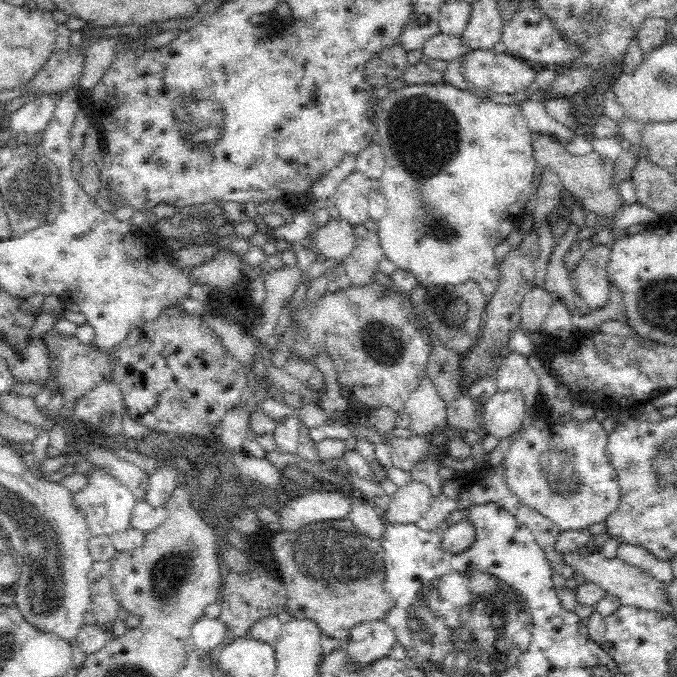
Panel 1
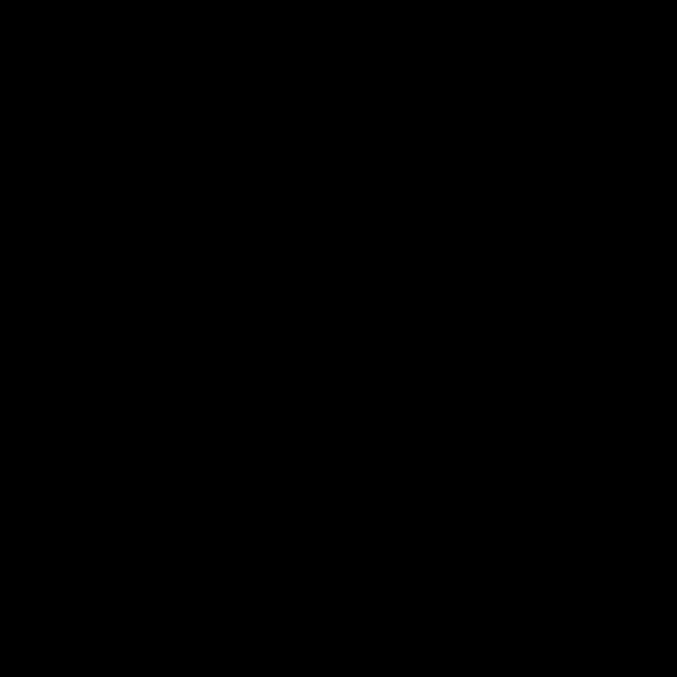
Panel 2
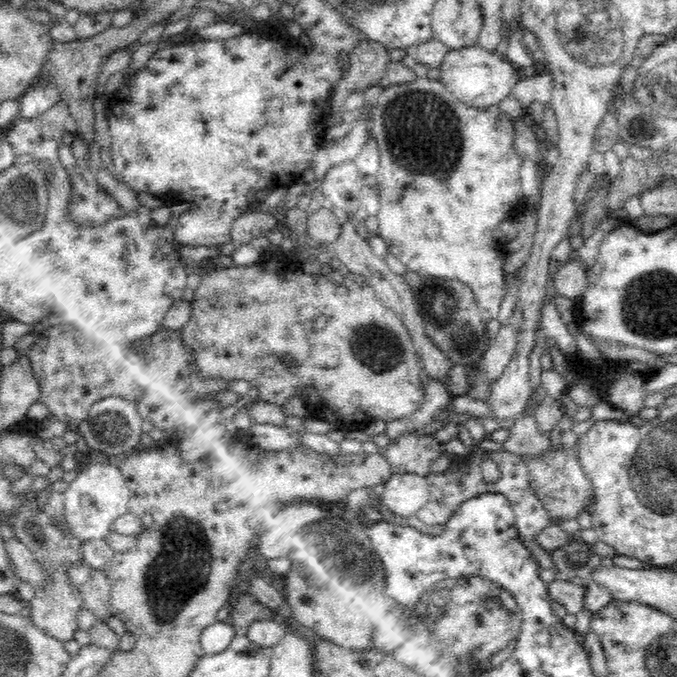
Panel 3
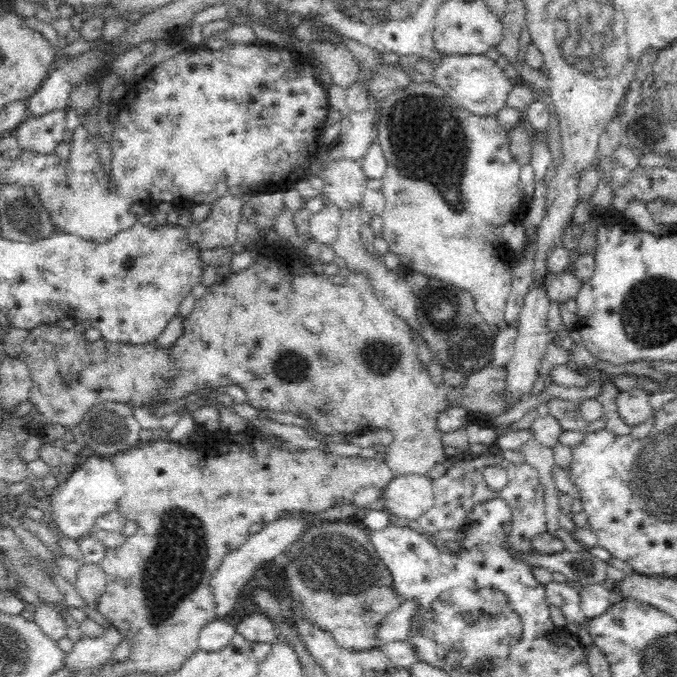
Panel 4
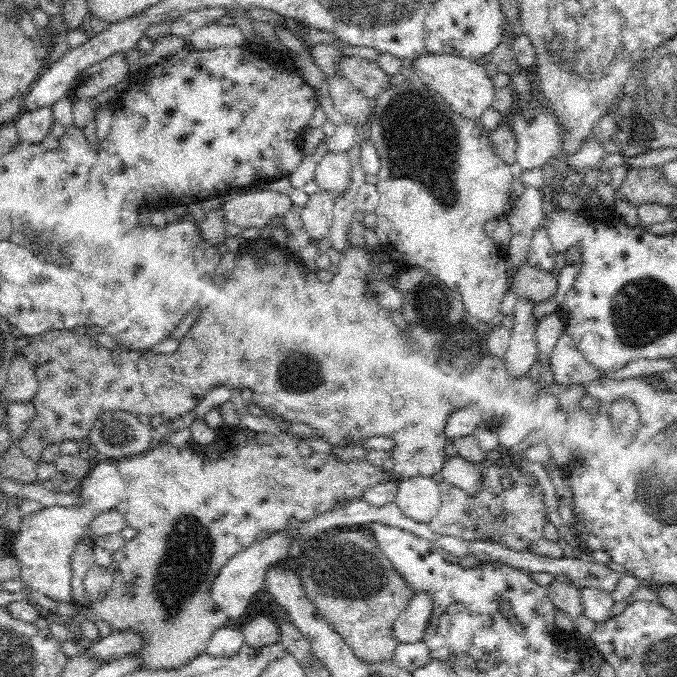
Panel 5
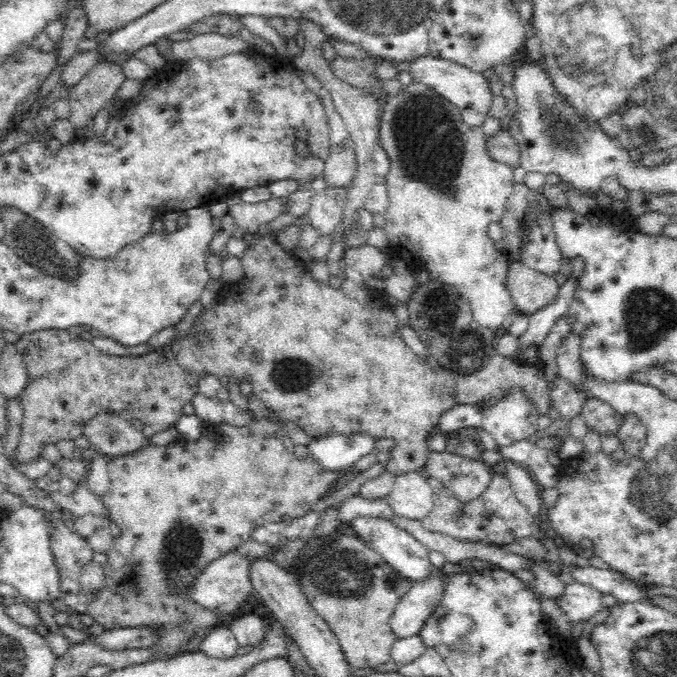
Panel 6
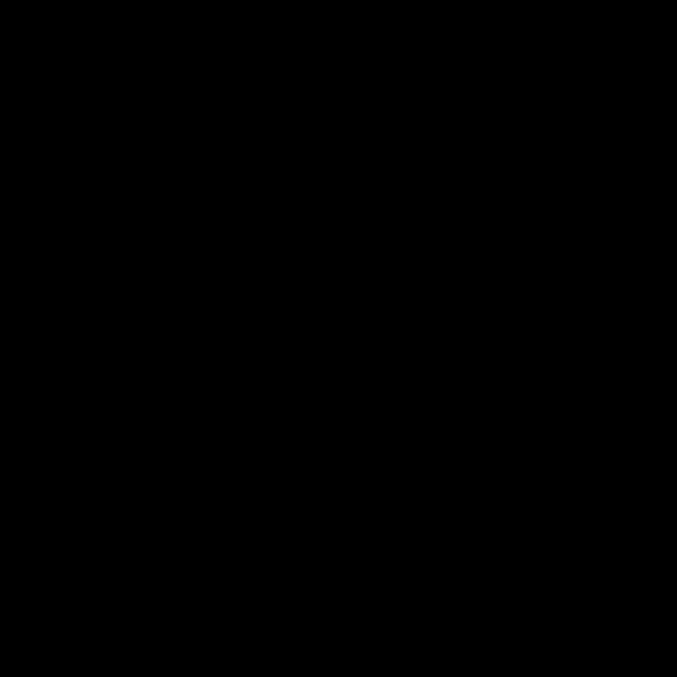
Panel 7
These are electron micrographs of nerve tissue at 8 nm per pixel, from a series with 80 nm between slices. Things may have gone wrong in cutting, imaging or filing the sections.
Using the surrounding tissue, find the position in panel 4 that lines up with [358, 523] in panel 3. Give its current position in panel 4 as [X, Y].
[362, 527]

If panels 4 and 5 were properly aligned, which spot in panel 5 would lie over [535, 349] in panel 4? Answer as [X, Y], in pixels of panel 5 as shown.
[527, 346]

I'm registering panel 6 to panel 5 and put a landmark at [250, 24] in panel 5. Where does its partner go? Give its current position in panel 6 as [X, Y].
[258, 27]

